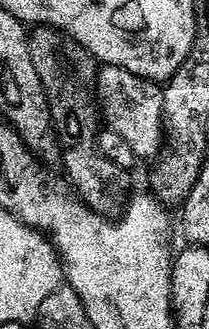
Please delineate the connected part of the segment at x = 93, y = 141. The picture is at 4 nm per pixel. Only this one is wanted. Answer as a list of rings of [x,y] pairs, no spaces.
[[[37,26],[29,32],[29,49],[31,50],[31,62],[35,66],[35,74],[39,74],[39,82],[45,91],[49,113],[53,119],[53,128],[57,131],[59,164],[60,167],[65,167],[66,174],[64,173],[64,175],[67,177],[72,191],[97,212],[112,213],[111,210],[116,208],[119,196],[123,195],[122,197],[124,197],[126,195],[125,183],[128,182],[130,173],[124,168],[115,166],[115,162],[107,162],[107,158],[103,158],[103,154],[97,145],[97,133],[99,131],[99,125],[97,125],[97,120],[99,124],[98,61],[94,60],[86,48],[79,46],[79,42],[75,42],[59,29],[48,26]]]

